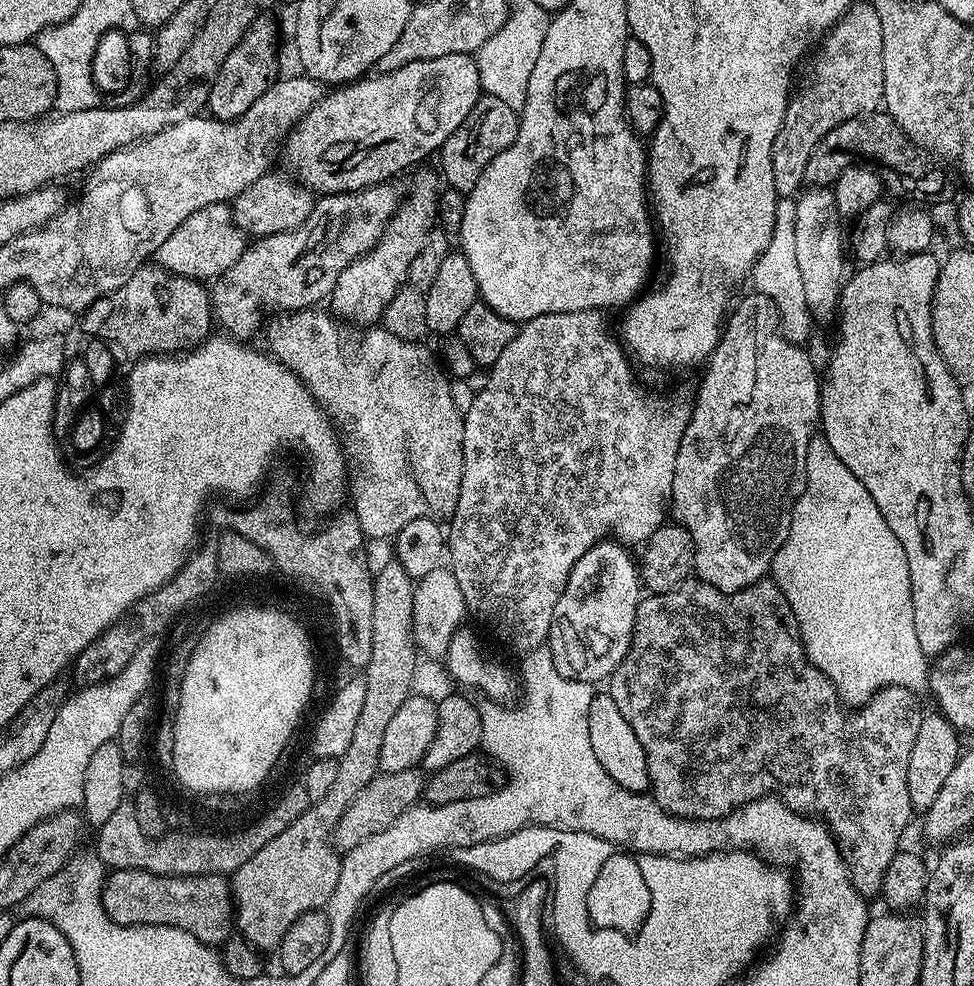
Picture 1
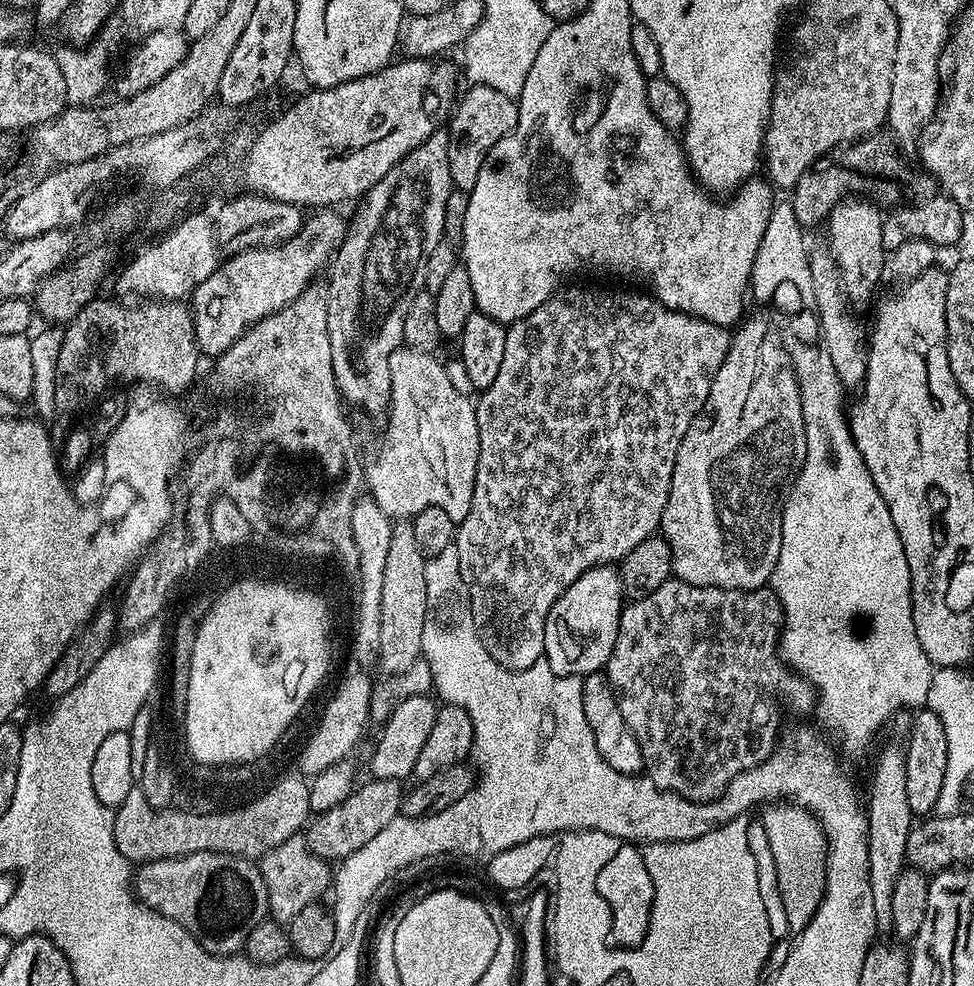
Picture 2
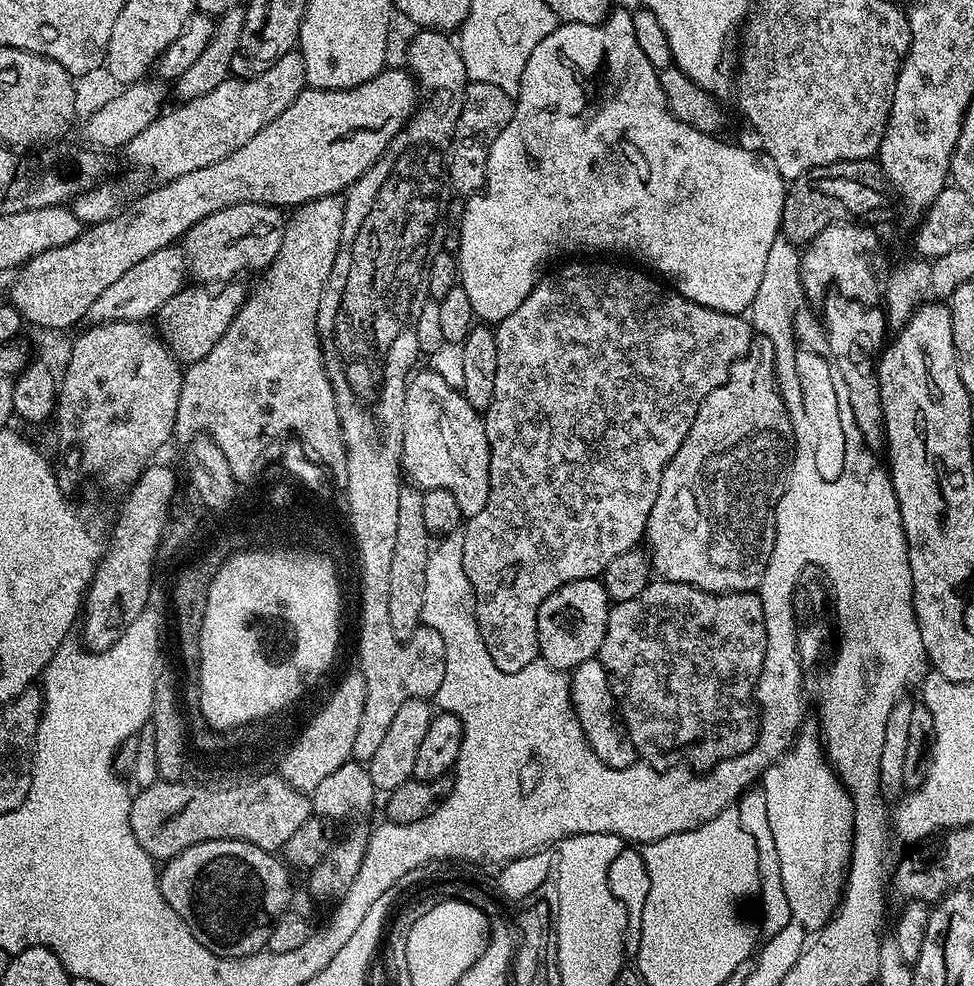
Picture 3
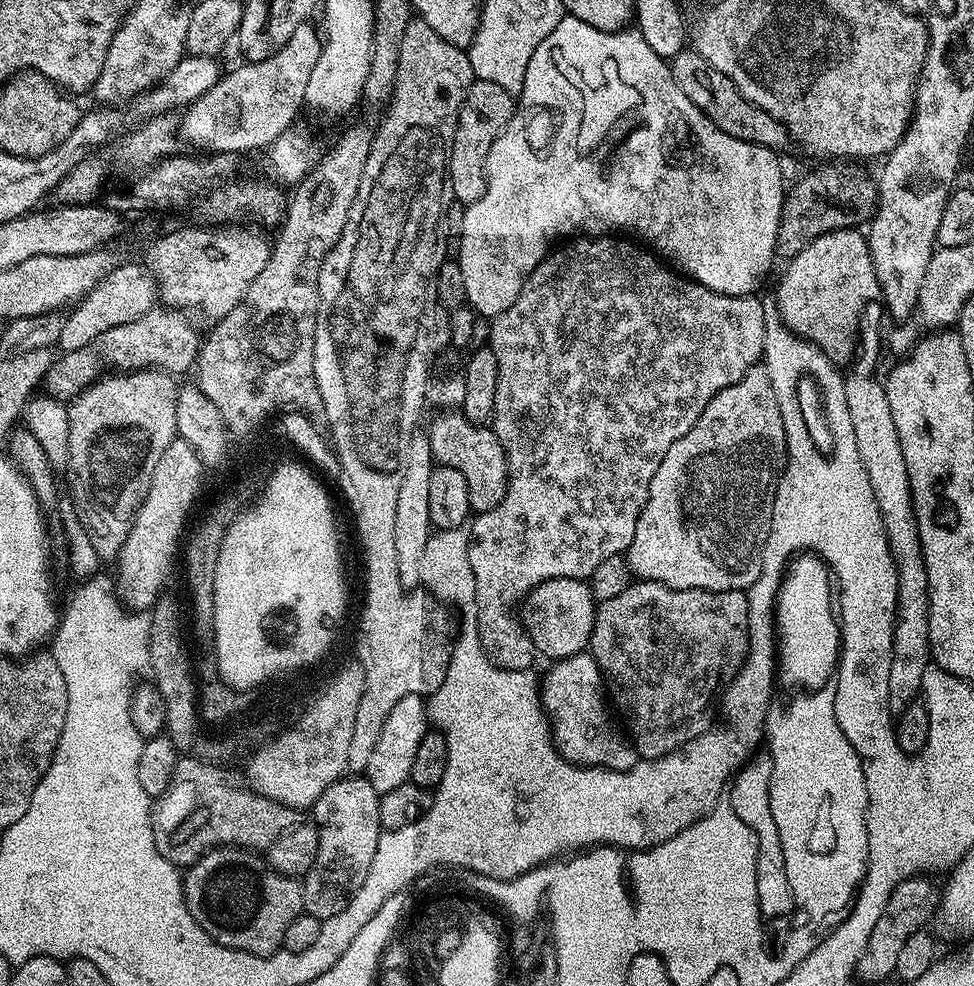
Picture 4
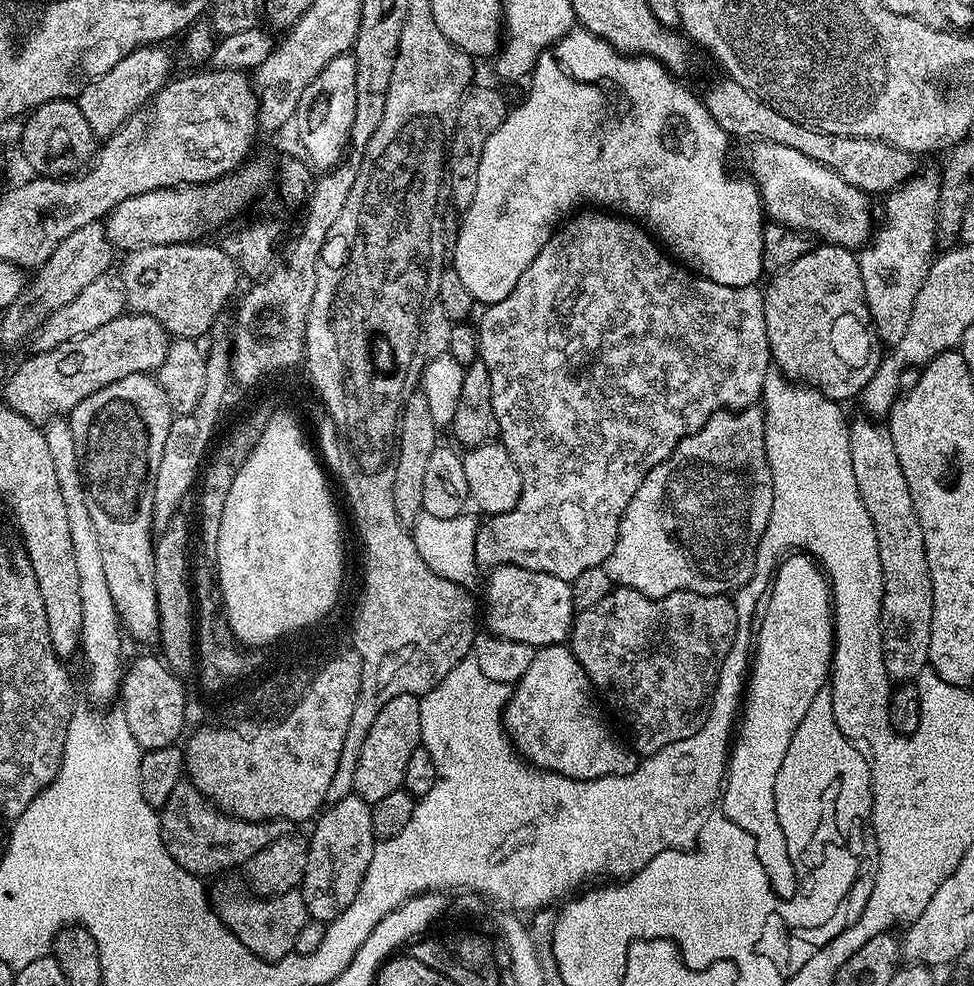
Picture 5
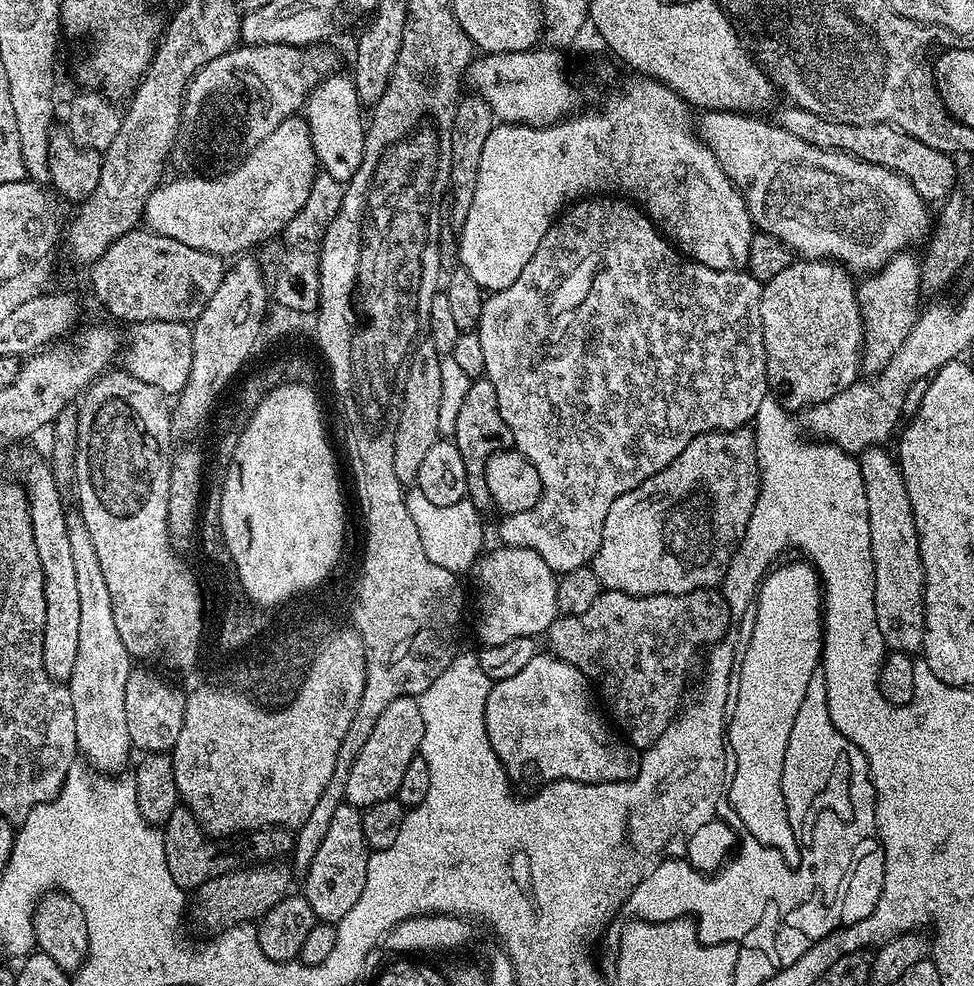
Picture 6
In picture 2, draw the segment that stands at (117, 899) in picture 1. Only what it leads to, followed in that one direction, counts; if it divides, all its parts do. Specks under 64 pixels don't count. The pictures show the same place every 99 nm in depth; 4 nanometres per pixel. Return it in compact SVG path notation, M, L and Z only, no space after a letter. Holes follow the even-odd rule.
M195 852L139 865L134 872L134 895L148 908L163 912L181 924L215 956L237 955L250 930L269 915L259 863L247 856L225 852Z

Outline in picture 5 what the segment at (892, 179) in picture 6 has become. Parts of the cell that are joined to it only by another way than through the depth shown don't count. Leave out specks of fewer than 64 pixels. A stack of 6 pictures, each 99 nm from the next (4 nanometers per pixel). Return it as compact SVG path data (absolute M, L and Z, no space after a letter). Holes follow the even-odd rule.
M757 140L748 152L751 179L760 191L760 200L769 221L784 224L797 232L821 236L821 241L859 250L867 245L873 231L872 200L869 193L854 186L822 162L808 158L794 146Z

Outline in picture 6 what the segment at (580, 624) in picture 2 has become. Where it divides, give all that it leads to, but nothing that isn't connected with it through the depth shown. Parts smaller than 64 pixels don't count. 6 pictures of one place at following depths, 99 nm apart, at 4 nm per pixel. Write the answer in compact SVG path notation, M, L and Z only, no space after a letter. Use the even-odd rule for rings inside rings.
M496 546L493 552L485 551L475 565L476 588L480 591L480 597L476 600L476 636L481 645L501 644L510 642L510 638L530 636L540 638L548 631L548 627L554 623L560 612L558 606L558 576L553 565L542 562L542 554L534 554L534 550L525 548L510 548Z

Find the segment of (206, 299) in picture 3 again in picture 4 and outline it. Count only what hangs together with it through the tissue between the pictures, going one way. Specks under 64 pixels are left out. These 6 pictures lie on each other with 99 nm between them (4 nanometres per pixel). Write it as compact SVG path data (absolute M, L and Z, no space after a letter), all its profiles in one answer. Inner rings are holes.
M154 306L146 314L134 318L134 322L126 322L126 326L114 326L114 330L106 330L102 334L99 343L104 344L104 360L112 370L139 370L141 368L155 368L163 370L169 374L184 372L193 367L196 356L200 352L202 343L201 333L196 333L194 325L188 321L189 313L179 308L169 308L167 306Z

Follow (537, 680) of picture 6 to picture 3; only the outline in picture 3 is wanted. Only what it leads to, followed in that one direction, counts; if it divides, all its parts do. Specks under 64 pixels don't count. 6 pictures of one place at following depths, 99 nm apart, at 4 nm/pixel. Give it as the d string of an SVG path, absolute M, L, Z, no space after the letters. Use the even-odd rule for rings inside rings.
M599 658L587 660L571 669L570 679L572 681L572 708L576 712L584 737L590 742L594 754L598 754L600 761L612 768L629 768L637 763L636 747L618 715L618 705L612 696L608 675Z

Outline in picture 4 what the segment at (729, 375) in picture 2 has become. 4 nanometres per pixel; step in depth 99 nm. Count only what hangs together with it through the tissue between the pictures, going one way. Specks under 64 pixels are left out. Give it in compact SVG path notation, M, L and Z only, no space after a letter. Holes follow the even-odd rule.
M763 363L755 364L734 386L726 386L713 400L708 403L706 410L702 410L702 418L694 422L690 434L682 434L670 450L666 450L666 458L655 472L650 482L648 501L642 506L642 514L638 518L638 526L634 526L634 542L630 542L626 559L633 577L642 580L653 580L665 584L667 588L697 588L710 592L743 592L751 588L762 570L762 554L766 546L766 538L770 530L770 522L774 514L774 498L778 473L782 462L787 461L788 447L786 446L786 430L782 422L782 410L778 406L778 398L774 398L774 386L770 386L770 374L766 374Z

